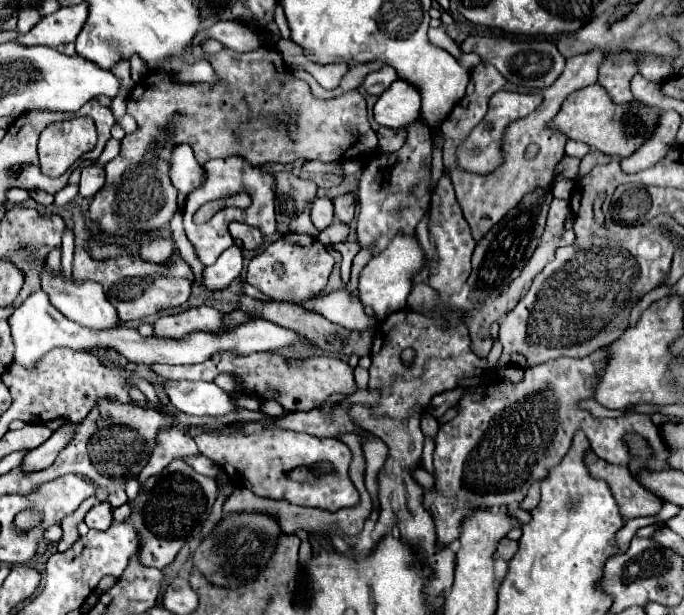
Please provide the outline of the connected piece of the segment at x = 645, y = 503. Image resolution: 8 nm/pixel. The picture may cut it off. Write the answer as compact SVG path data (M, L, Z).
M592 449L584 453L584 463L588 473L594 479L602 479L610 485L612 495L616 499L616 505L620 509L620 515L624 521L634 517L652 517L658 515L664 501L650 491L642 489L630 475L628 467L624 465L610 465L604 459L600 459Z

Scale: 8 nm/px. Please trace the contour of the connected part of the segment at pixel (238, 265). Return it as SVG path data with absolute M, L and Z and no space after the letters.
M238 245L228 247L214 265L204 269L204 279L202 285L206 285L210 291L216 289L226 289L236 277L242 273L242 249Z

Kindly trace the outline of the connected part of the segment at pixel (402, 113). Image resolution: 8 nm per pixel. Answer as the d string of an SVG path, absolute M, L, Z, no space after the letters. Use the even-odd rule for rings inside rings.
M404 79L394 81L376 101L374 119L390 129L408 127L420 117L420 91Z

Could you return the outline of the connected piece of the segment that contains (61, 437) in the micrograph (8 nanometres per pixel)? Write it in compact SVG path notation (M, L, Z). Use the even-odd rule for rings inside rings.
M70 423L70 425L60 427L58 431L52 433L52 437L46 443L42 443L40 447L28 451L24 461L22 461L24 471L40 471L40 469L50 467L54 463L54 459L58 457L58 453L74 439L78 425L80 423Z

